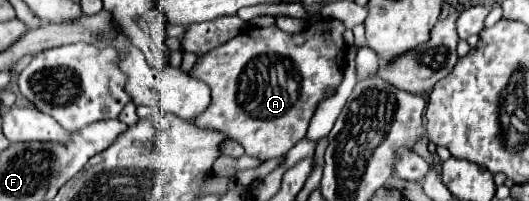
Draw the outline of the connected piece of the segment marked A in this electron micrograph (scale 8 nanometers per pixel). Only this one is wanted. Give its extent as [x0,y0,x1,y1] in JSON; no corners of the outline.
[191,19,345,159]

